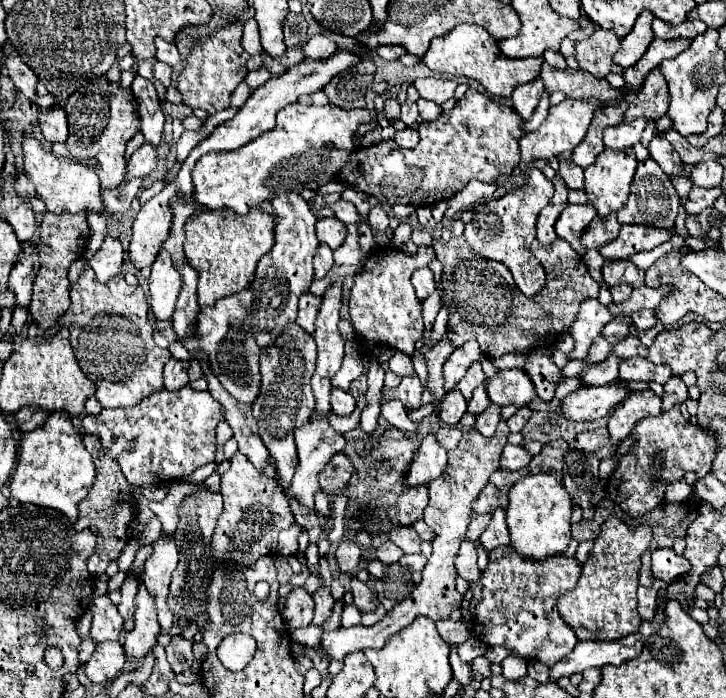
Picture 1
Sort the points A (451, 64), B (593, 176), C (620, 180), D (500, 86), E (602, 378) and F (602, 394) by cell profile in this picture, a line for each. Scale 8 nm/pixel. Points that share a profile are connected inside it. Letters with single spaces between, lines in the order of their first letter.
A D
B C
E
F

